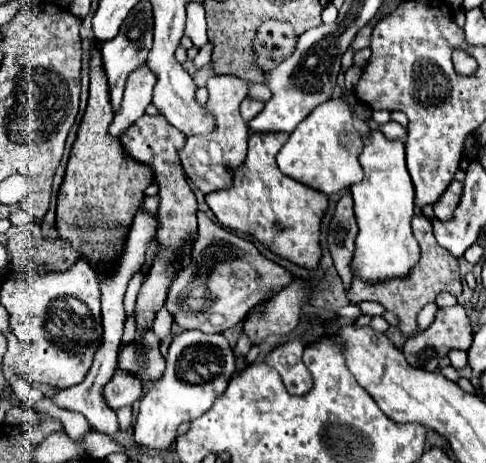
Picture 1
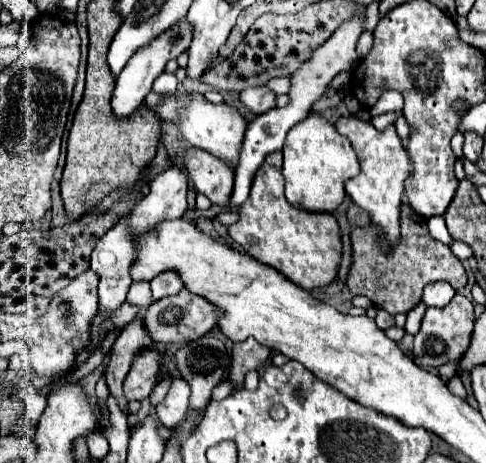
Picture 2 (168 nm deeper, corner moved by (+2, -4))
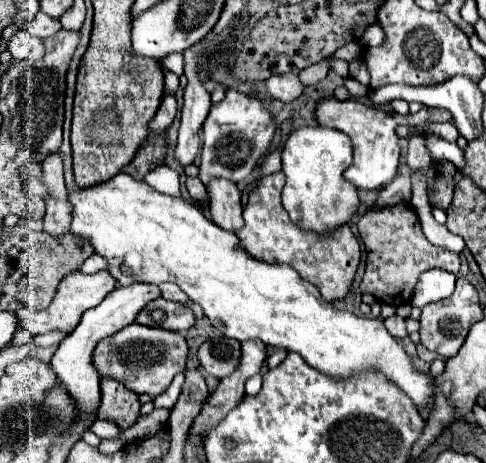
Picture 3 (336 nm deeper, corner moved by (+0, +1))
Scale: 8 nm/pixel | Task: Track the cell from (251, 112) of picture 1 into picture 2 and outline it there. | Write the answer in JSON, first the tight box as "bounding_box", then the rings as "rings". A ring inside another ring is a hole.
{"bounding_box":[241,87,277,113],"rings":[[[251,87],[241,91],[241,101],[253,111],[253,113],[265,113],[275,107],[277,95],[267,87]]]}

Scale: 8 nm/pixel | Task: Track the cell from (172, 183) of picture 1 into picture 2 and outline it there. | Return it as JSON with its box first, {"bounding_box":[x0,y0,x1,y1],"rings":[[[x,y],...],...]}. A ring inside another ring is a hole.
{"bounding_box":[105,317,153,415],"rings":[[[137,317],[131,325],[127,325],[123,329],[123,333],[115,339],[115,343],[111,347],[111,359],[105,367],[105,381],[107,381],[109,393],[117,399],[119,409],[125,415],[129,415],[129,413],[127,413],[127,401],[123,397],[123,379],[131,367],[133,357],[137,357],[137,353],[141,353],[143,349],[147,349],[151,345],[153,345],[153,341],[145,333],[141,317]]]}

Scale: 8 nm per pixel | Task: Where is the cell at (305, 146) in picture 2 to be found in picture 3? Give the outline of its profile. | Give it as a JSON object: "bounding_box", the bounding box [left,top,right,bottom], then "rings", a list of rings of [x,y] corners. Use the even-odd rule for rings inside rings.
{"bounding_box":[283,126,359,234],"rings":[[[301,126],[291,132],[283,148],[283,172],[287,176],[283,188],[283,208],[291,220],[305,230],[319,234],[345,224],[359,206],[357,188],[343,178],[343,172],[353,162],[351,140],[327,126]]]}

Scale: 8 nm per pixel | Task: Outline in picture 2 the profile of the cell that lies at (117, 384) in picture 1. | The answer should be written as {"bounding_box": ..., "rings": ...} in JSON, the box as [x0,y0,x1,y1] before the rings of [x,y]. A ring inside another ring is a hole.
{"bounding_box":[125,349,161,401],"rings":[[[143,349],[141,355],[133,359],[133,365],[125,377],[125,397],[127,401],[143,401],[151,395],[161,371],[161,355],[157,349]]]}

